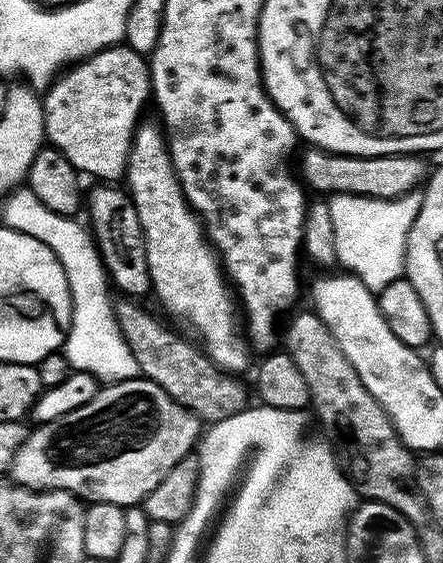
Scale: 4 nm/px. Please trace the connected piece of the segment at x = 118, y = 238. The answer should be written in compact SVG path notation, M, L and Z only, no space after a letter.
M95 185L89 197L91 199L91 225L93 240L98 248L98 253L106 268L106 274L113 284L114 290L123 291L124 296L136 297L135 295L148 294L151 291L151 278L147 272L147 246L143 244L143 230L141 221L137 217L137 209L131 204L131 196L126 190L120 189L115 185Z

